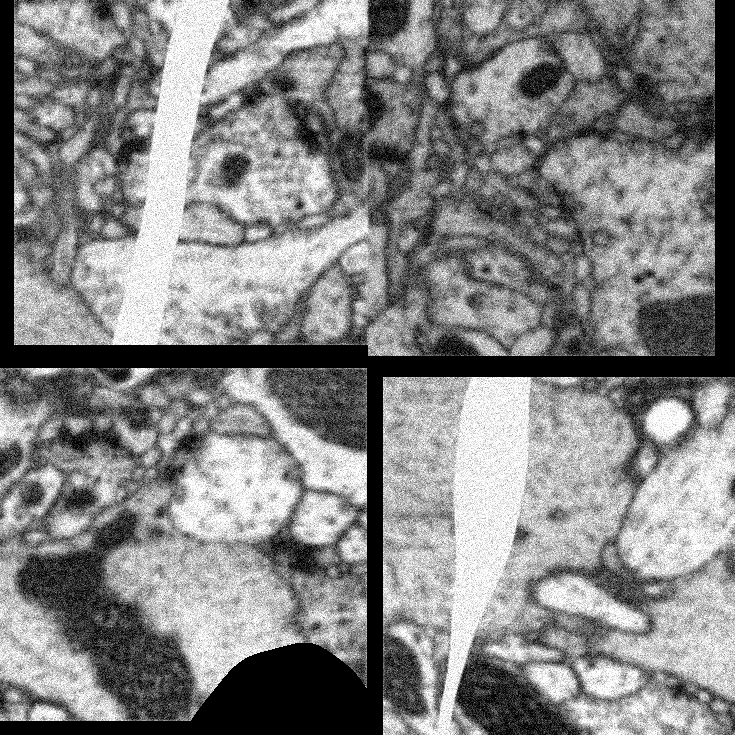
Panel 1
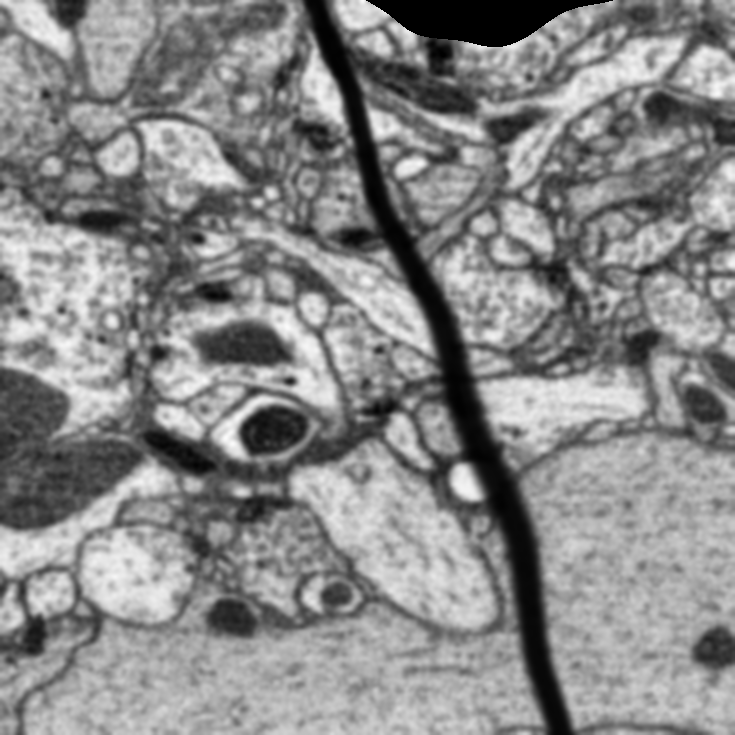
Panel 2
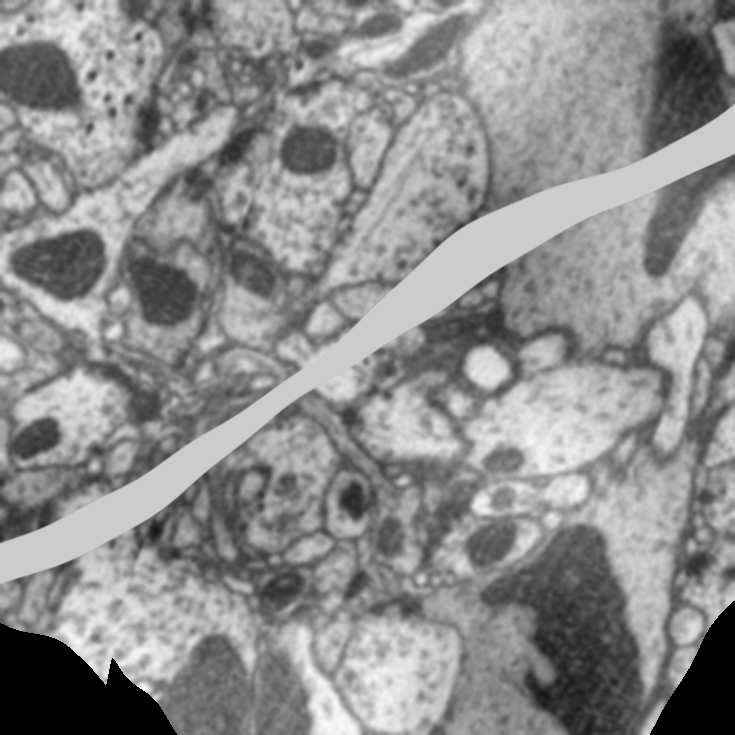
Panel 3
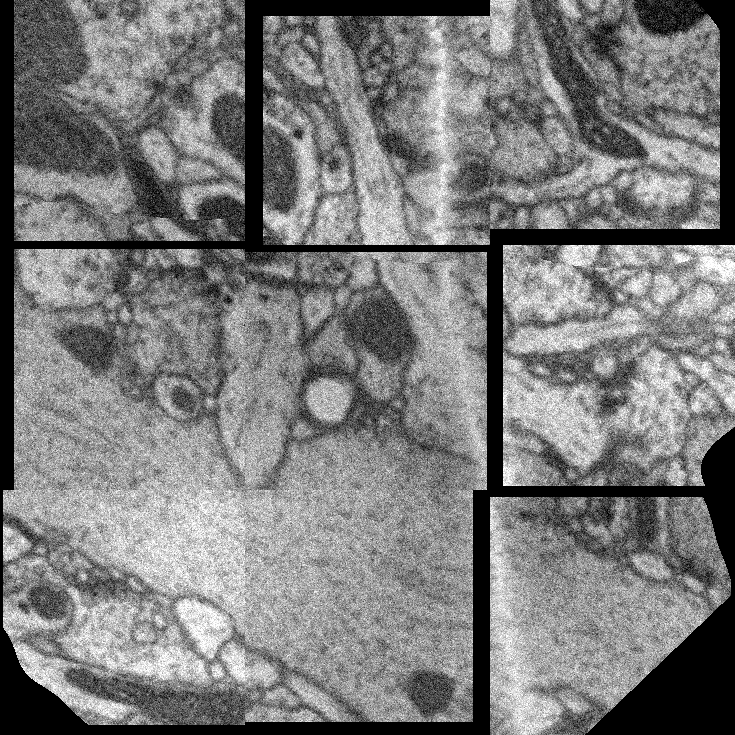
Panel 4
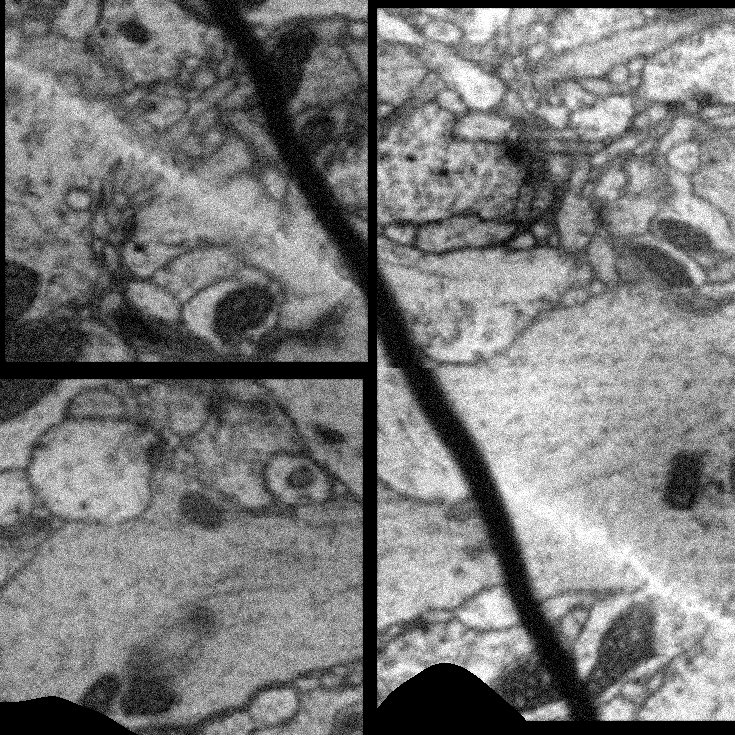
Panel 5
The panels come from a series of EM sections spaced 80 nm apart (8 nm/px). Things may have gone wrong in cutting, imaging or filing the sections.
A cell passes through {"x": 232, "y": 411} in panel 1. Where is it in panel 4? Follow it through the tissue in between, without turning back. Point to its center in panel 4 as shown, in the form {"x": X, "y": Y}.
{"x": 117, "y": 226}

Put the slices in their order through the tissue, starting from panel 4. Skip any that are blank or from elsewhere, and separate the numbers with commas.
4, 2, 5, 1, 3

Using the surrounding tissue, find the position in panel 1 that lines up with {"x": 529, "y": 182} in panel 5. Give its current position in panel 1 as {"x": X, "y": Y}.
{"x": 114, "y": 175}

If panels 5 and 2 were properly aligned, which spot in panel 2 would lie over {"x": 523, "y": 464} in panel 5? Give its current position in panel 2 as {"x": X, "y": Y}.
{"x": 557, "y": 608}

